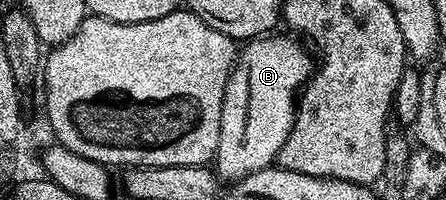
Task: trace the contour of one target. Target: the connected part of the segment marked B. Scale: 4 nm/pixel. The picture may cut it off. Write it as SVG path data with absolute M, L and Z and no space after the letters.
M269 33L245 42L236 56L236 66L230 73L222 101L222 129L214 160L215 174L221 180L235 181L273 166L276 163L276 154L282 149L282 145L286 145L286 137L290 137L290 129L296 120L298 92L312 77L314 59L304 52L302 44L295 43L300 41L291 34L280 34Z

